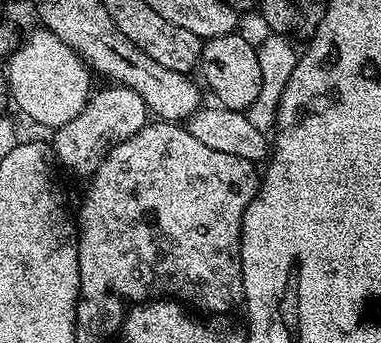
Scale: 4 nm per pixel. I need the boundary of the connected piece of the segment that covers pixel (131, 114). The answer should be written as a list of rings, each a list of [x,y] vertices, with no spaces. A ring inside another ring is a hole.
[[[109,85],[103,91],[95,90],[87,99],[85,105],[80,109],[80,113],[76,113],[76,117],[72,117],[72,121],[68,121],[63,127],[57,128],[53,132],[54,147],[52,143],[52,151],[58,154],[58,159],[66,167],[71,167],[78,175],[89,177],[94,174],[94,170],[106,158],[107,153],[111,151],[117,143],[135,135],[140,128],[146,126],[148,122],[148,112],[146,103],[142,100],[142,95],[136,93],[132,89],[121,85]]]

